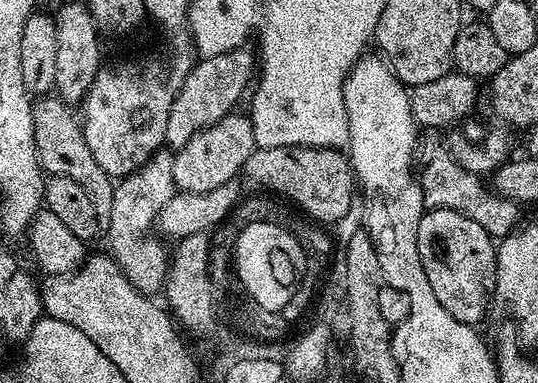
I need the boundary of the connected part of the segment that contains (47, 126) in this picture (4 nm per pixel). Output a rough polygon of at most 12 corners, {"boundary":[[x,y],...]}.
{"boundary":[[55,96],[33,104],[43,172],[84,187],[98,223],[116,185],[79,120]]}

